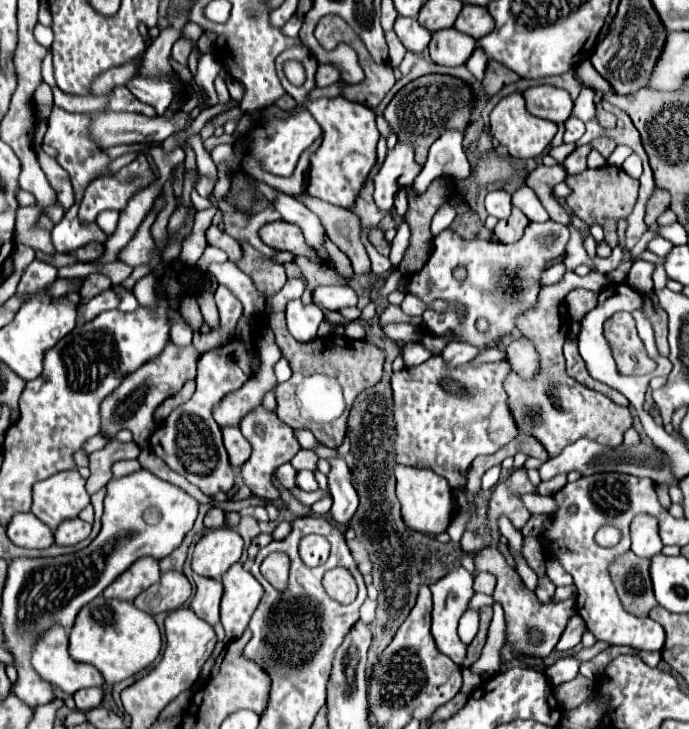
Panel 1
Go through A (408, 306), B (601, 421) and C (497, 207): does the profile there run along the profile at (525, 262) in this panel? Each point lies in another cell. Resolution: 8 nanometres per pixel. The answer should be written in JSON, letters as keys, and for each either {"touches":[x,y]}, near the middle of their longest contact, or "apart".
{"A":{"touches":[419,300]},"B":{"touches":[529,310]},"C":"apart"}

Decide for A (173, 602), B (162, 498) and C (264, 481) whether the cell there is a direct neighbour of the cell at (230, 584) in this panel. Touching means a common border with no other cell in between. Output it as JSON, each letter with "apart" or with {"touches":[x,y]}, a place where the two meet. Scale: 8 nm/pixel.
{"A":"apart","B":"apart","C":"apart"}

